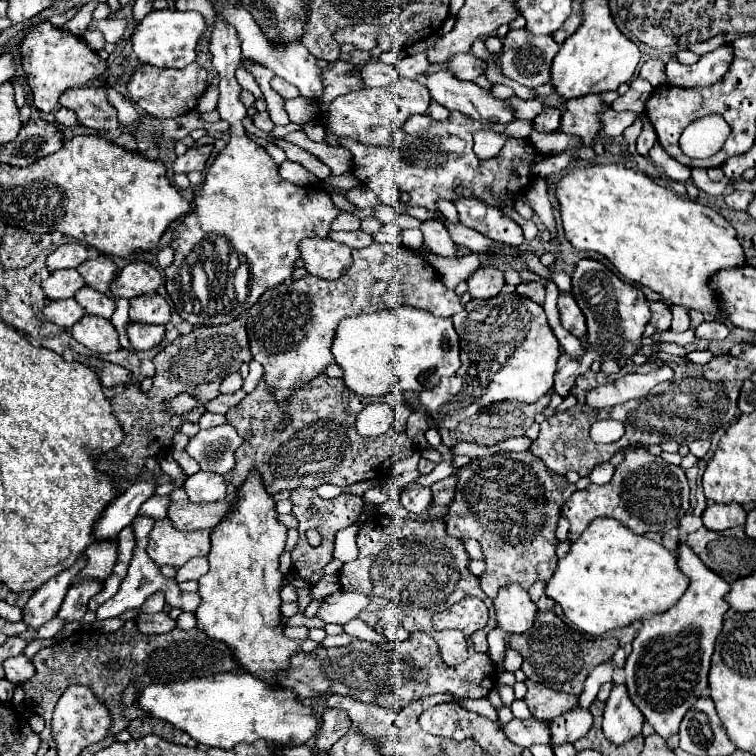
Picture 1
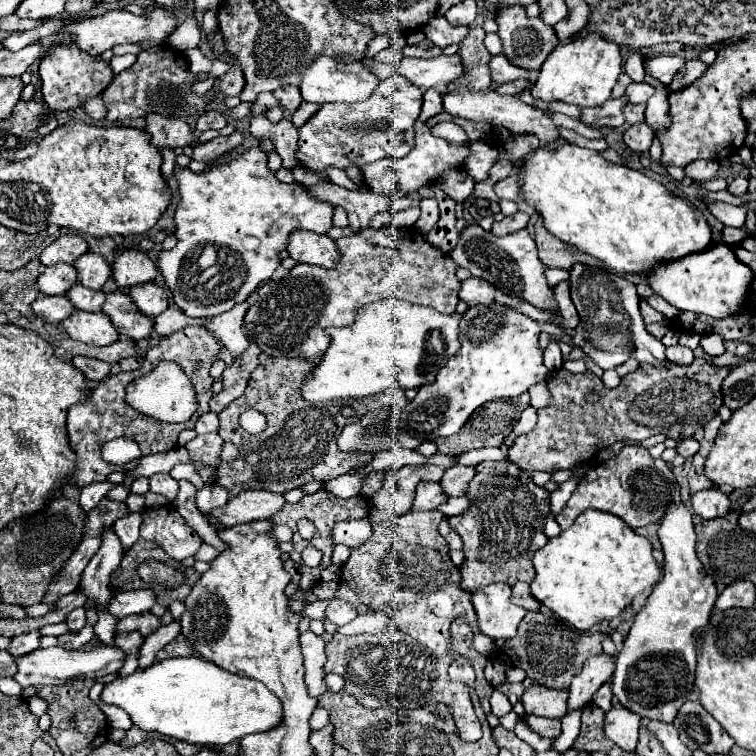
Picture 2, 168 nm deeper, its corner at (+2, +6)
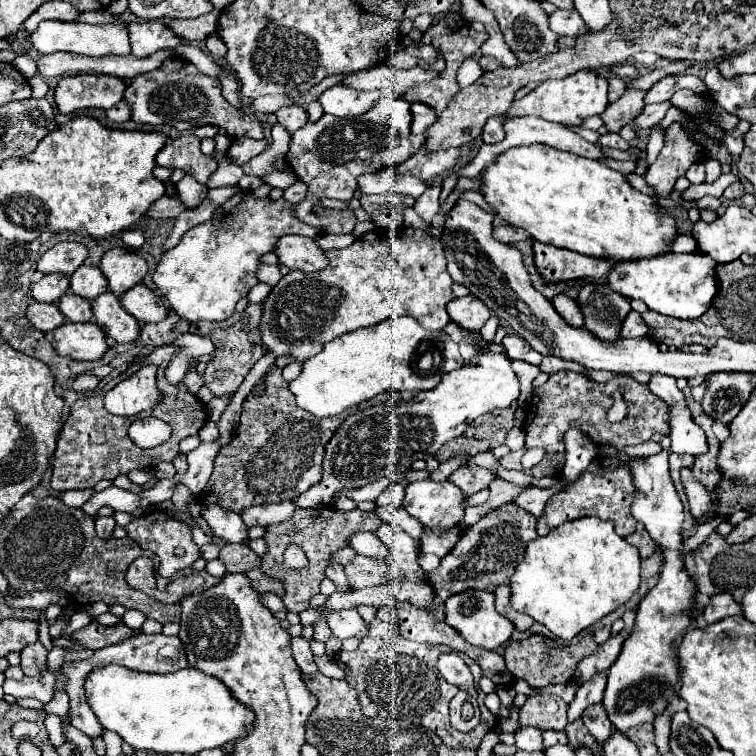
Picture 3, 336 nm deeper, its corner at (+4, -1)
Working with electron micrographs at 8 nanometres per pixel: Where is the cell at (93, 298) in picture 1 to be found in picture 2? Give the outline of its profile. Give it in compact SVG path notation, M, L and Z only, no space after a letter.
M81 284L71 286L65 296L69 296L69 300L73 302L75 308L85 310L85 312L101 312L101 304L105 302L105 292L89 290Z

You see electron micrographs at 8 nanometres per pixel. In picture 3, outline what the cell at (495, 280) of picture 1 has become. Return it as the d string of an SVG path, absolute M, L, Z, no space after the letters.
M475 295L455 297L451 303L447 303L447 311L451 319L467 331L479 331L491 315L489 307Z

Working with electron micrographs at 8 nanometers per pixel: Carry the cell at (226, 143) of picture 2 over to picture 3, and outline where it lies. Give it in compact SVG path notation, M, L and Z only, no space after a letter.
M233 139L229 151L225 153L225 159L235 163L235 165L245 165L249 163L255 155L259 155L267 147L265 139Z

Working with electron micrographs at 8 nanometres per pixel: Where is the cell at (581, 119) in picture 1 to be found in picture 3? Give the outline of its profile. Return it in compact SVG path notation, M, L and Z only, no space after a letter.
M627 89L621 99L617 99L615 103L609 103L601 115L607 131L619 133L623 125L629 125L635 119L635 115L639 115L645 107L643 95L645 95L645 91Z

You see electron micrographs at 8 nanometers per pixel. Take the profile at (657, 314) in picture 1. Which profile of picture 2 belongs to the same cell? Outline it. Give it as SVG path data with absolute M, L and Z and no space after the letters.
M645 300L641 302L641 316L643 316L645 324L653 324L653 322L663 322L665 320L665 316L659 314L657 310L653 310Z

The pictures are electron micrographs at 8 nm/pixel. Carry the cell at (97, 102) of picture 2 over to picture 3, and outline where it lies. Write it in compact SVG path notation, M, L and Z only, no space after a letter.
M119 101L115 107L111 107L111 109L105 111L105 115L107 115L107 119L111 123L123 123L123 121L127 121L129 113L131 111L127 111L127 103L123 103L123 101Z

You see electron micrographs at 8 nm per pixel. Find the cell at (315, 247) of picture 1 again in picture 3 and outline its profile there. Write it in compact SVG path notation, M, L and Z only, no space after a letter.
M285 235L279 239L275 253L279 255L279 261L287 265L289 269L297 271L319 271L327 267L329 259L325 257L325 251L309 237L303 235Z

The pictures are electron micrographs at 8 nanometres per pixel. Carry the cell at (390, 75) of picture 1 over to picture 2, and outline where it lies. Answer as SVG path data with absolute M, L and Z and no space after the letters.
M317 56L315 62L311 64L309 70L303 72L303 82L301 82L301 96L305 102L315 102L315 104L327 104L327 102L343 102L343 104L353 104L367 100L379 80L361 64L341 64L333 58L327 56Z

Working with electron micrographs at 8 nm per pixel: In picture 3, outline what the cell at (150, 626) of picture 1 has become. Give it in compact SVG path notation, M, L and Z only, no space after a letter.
M93 621L85 629L73 633L69 639L75 639L75 641L79 641L81 645L85 645L89 649L101 649L101 647L115 645L115 643L121 643L125 639L131 639L133 637L133 631L135 629L125 627L123 623L105 627L105 625L97 623L97 621Z

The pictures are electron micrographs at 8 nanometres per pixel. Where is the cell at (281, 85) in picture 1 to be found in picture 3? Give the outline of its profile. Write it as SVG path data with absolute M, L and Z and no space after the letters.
M289 105L289 107L281 107L279 111L275 111L277 121L283 123L283 127L287 127L291 133L297 131L299 127L303 127L307 123L307 113L303 107L297 105Z

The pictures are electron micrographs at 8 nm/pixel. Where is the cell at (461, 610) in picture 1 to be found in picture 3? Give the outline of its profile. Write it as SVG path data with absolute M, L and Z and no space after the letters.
M381 607L377 609L376 617L371 622L369 637L361 641L361 645L355 651L339 651L337 663L345 667L345 681L357 691L359 705L365 715L369 717L395 717L395 719L407 719L415 725L425 725L433 733L437 733L449 747L453 749L477 749L483 735L491 729L491 725L497 725L497 717L483 705L485 693L479 687L481 669L479 665L463 657L473 673L475 688L478 693L477 701L482 712L481 723L469 733L461 733L451 727L449 723L449 701L455 695L451 693L451 685L441 677L437 671L437 653L429 651L425 645L413 643L403 639L399 633L385 635L388 628L397 626L397 616L393 616L390 609Z

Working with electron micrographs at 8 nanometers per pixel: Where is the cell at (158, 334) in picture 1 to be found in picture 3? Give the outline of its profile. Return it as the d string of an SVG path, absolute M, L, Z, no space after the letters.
M111 291L99 295L93 301L93 315L95 315L93 321L115 343L121 343L121 345L133 343L141 333L139 321L121 307L119 299Z

